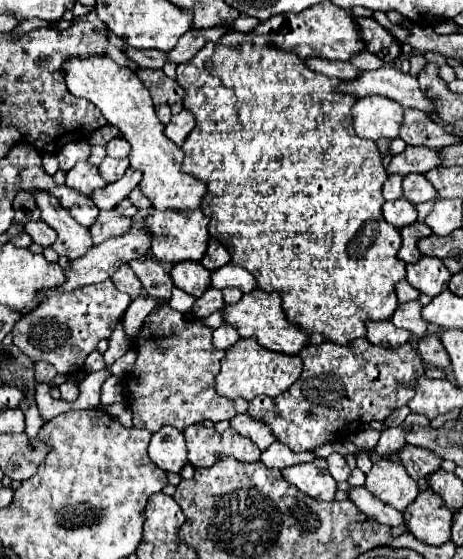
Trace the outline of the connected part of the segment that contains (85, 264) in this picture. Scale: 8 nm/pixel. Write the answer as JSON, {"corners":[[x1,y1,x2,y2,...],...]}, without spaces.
{"corners":[[127,231,125,235,121,237,115,237,115,239,107,239,103,241,101,245,95,245,91,247,83,257,71,261,71,271,65,271,65,285,63,287,57,287,53,291,47,291,47,295,57,295,57,293,63,293,63,291,73,291,77,287,83,287,83,285,89,285,89,283,101,283,105,279,111,279,111,275,121,267,121,265,127,265,129,261,133,259,139,259,141,255,145,255,151,247,151,235,147,231]]}

